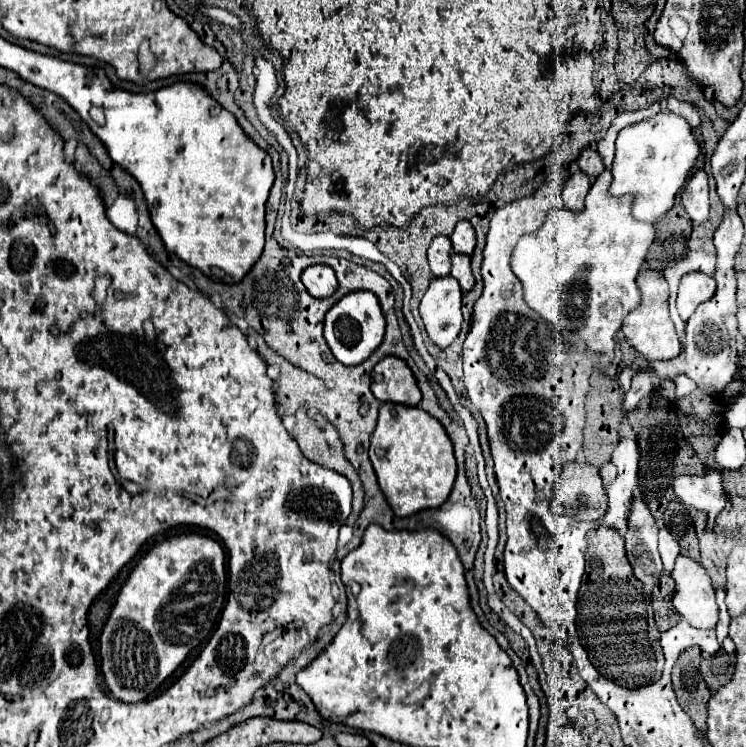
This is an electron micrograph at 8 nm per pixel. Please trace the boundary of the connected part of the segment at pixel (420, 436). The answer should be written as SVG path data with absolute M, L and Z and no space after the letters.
M383 403L379 407L377 427L371 435L369 457L381 491L397 517L409 517L417 511L439 507L453 489L457 475L453 445L441 423L421 407Z

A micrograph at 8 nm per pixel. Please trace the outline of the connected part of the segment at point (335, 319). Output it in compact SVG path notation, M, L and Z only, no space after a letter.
M351 291L343 295L325 315L323 327L327 345L335 359L343 365L359 365L379 347L385 335L385 317L379 305L379 299L369 291Z

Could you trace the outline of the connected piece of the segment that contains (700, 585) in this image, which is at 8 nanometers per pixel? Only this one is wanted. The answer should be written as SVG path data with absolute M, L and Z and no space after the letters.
M679 555L671 571L671 577L675 581L673 605L677 613L693 627L701 629L715 627L719 609L715 603L711 579L705 573L705 569L697 561Z

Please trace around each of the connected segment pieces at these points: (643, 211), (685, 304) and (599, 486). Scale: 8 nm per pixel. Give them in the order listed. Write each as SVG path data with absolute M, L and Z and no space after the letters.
M661 111L647 121L639 121L619 131L617 149L613 161L611 195L633 193L635 219L655 223L663 213L673 207L677 191L683 187L691 167L701 155L699 143L691 131L691 125L671 111Z
M701 271L687 273L679 283L679 295L677 295L677 311L683 321L691 317L691 313L697 309L699 303L711 299L715 293L715 279L711 275L705 275Z
M564 463L553 487L553 513L579 521L597 521L607 511L607 493L599 469L585 463Z

